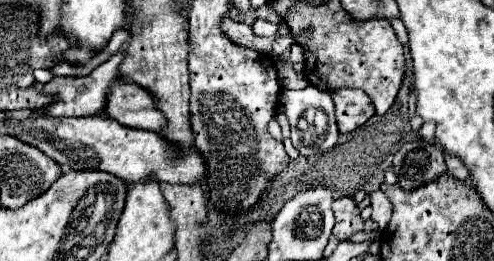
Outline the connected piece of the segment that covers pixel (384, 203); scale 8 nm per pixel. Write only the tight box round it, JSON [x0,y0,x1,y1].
[370,191,392,229]

